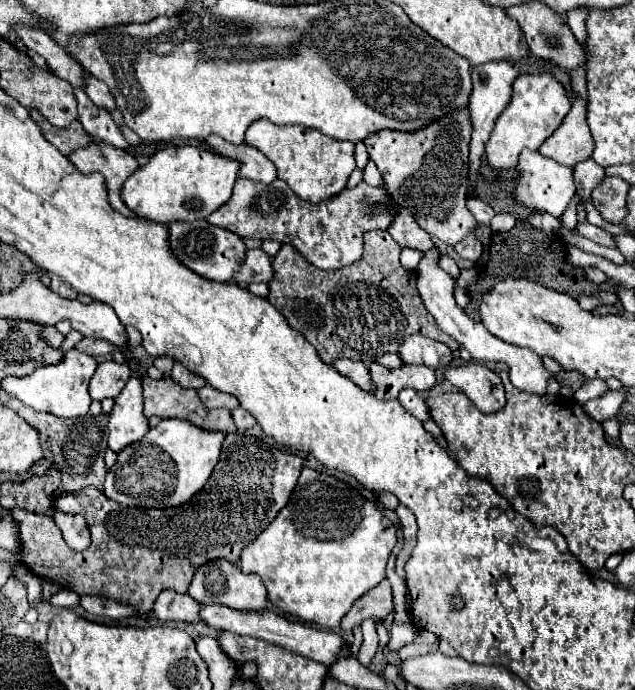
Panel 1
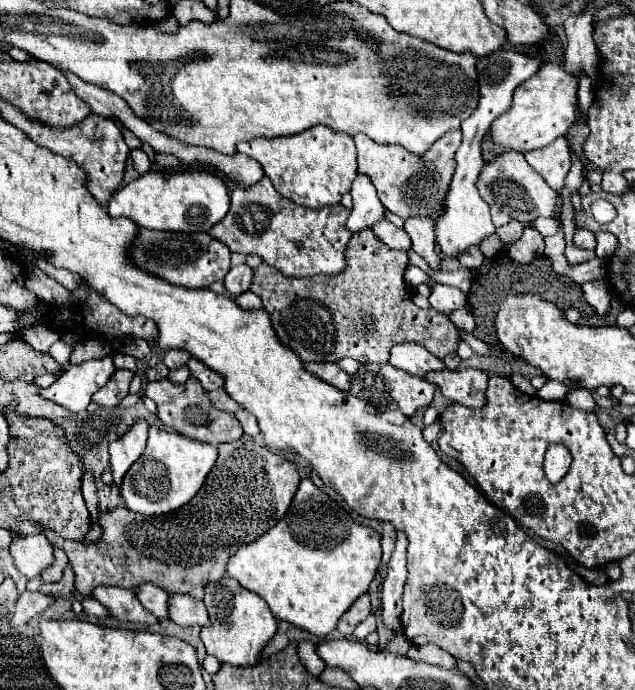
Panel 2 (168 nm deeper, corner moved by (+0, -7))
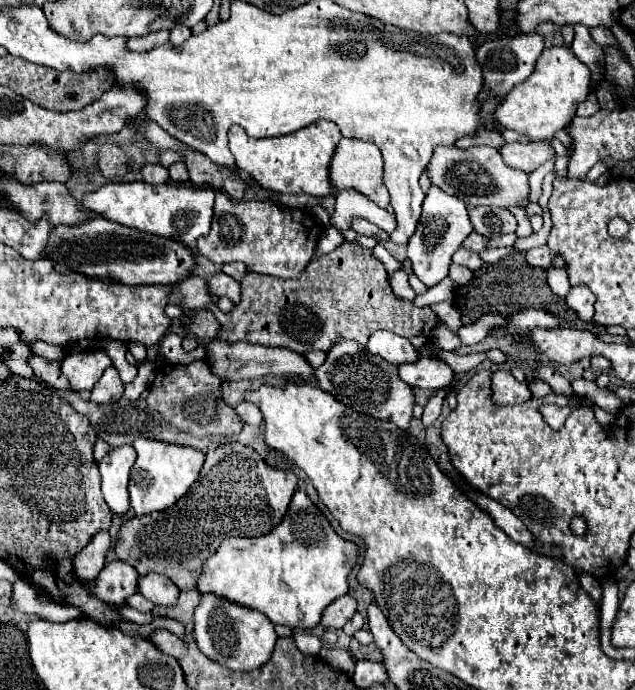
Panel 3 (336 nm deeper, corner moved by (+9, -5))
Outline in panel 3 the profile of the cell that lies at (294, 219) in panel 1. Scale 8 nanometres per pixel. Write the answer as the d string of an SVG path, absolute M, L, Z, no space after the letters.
M222 191L216 193L212 229L206 237L198 239L198 253L216 265L240 261L248 271L292 279L300 275L314 255L322 225L308 215L300 215L300 209L280 207L260 201L232 201Z

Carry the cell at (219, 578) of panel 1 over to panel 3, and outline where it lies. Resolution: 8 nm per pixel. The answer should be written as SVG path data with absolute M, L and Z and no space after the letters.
M204 595L194 615L194 639L204 655L232 671L252 671L268 663L278 639L274 625L266 615L248 607L230 603L216 595Z

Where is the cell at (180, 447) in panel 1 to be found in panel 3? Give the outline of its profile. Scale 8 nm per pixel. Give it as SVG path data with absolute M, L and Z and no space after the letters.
M144 437L136 439L132 445L138 453L138 459L130 475L130 501L138 517L172 507L198 479L198 473L204 465L204 453L192 447L178 447L172 443L152 441Z

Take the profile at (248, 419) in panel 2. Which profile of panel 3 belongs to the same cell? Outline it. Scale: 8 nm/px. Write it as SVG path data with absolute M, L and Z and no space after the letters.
M244 401L244 403L240 403L238 407L236 407L236 413L240 415L240 419L246 423L246 425L264 425L264 417L260 415L260 409L254 405L254 403L248 403L248 401Z

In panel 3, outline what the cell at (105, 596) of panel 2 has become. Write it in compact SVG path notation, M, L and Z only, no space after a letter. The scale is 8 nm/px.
M139 592L128 598L126 605L138 611L142 611L142 613L146 613L146 611L152 611L152 609L154 609L154 605L152 605L152 603L148 603L148 601L146 601Z

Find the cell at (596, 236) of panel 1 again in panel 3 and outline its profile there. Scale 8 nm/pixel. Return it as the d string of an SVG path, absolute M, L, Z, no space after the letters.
M544 245L544 247L536 247L536 249L528 249L526 251L526 261L530 267L550 267L552 261L552 251Z

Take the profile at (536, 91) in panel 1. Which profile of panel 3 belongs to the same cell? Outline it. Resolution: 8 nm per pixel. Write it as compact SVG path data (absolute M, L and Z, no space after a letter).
M568 45L544 49L540 59L536 61L534 73L520 85L516 85L506 99L496 109L496 119L506 127L514 129L520 135L530 137L532 141L552 139L556 131L566 129L576 109L582 101L586 101L590 93L590 69L572 53Z

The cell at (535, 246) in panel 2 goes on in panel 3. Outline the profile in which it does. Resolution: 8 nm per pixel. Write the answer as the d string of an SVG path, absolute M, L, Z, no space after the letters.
M504 247L504 249L484 249L484 251L480 251L480 259L484 263L498 263L502 257L506 257L510 253L512 253L510 247Z

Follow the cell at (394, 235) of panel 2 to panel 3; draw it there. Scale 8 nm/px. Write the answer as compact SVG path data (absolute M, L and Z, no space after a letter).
M354 219L354 221L352 221L352 229L354 229L356 233L374 237L374 239L378 239L378 241L386 241L386 239L390 237L386 231L378 229L374 223L370 223L370 221L366 221L366 219Z

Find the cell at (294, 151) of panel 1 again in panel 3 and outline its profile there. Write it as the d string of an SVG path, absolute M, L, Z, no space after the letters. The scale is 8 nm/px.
M316 121L284 137L268 137L268 139L252 139L240 127L230 127L228 131L230 151L240 171L248 173L262 187L272 189L276 193L310 193L318 197L326 197L334 189L330 183L328 169L340 139L342 139L340 129L330 121Z

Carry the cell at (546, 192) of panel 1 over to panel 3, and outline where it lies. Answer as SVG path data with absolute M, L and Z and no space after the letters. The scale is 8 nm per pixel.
M438 145L432 161L428 163L428 179L448 195L462 199L466 205L494 205L508 209L510 205L526 203L528 175L502 163L498 149L488 145L476 145L468 149Z

